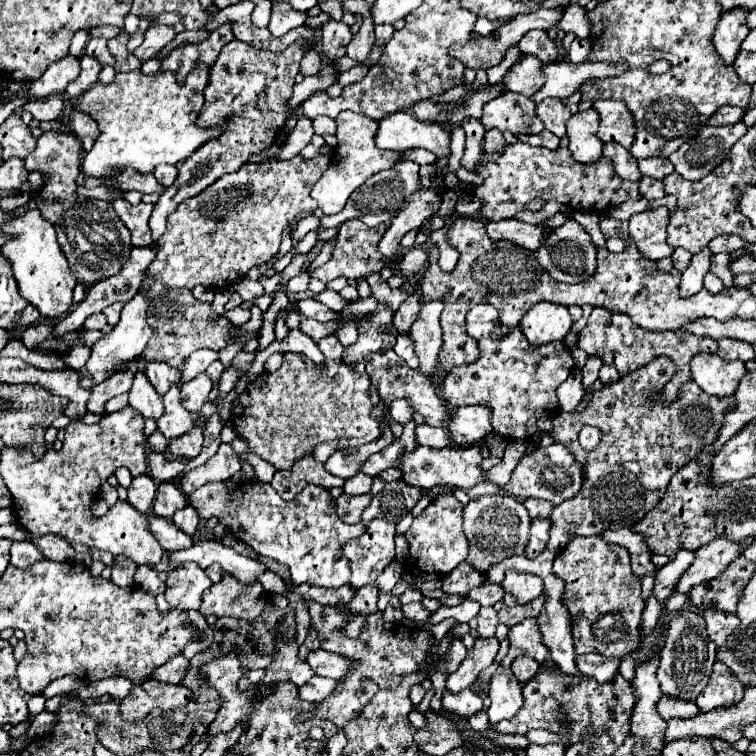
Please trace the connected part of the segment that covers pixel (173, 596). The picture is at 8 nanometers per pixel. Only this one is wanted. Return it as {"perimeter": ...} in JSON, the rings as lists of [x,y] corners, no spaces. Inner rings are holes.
{"perimeter":[[[186,564],[168,574],[166,580],[166,602],[178,610],[200,610],[202,592],[212,582],[198,564]]]}

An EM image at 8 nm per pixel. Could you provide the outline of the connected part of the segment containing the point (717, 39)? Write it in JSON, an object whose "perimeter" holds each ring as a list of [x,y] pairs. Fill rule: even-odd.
{"perimeter":[[[730,10],[730,12],[724,12],[718,26],[716,26],[716,32],[714,32],[714,48],[716,52],[722,56],[724,64],[732,64],[738,50],[740,50],[740,44],[742,40],[748,36],[748,26],[746,26],[746,10]]]}

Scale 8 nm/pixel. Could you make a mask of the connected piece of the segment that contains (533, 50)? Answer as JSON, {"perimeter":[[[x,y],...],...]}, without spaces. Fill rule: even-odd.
{"perimeter":[[[530,30],[526,36],[522,36],[522,40],[518,42],[518,48],[522,54],[534,54],[538,56],[544,64],[552,62],[558,54],[554,40],[548,38],[546,30]]]}

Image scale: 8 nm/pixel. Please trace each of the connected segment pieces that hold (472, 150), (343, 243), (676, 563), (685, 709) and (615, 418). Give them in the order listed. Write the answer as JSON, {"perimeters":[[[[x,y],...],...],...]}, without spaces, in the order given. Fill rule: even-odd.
{"perimeters":[[[[464,120],[462,124],[464,132],[466,132],[466,152],[460,160],[462,168],[466,170],[474,170],[474,166],[480,162],[482,158],[482,142],[484,142],[484,126],[480,124],[480,120]]],[[[348,220],[342,224],[342,234],[338,234],[338,242],[334,246],[334,252],[332,252],[332,258],[330,258],[330,268],[314,268],[310,270],[310,274],[320,280],[320,282],[330,282],[338,276],[344,276],[344,278],[360,278],[360,276],[368,276],[372,272],[380,272],[382,268],[386,268],[386,260],[382,260],[382,254],[378,252],[378,240],[384,236],[386,232],[386,224],[380,224],[376,228],[370,228],[366,224],[362,224],[360,220]]],[[[680,550],[672,562],[668,562],[666,566],[662,566],[658,570],[658,576],[654,580],[654,594],[660,602],[664,602],[668,596],[674,594],[674,586],[676,586],[678,578],[686,572],[686,568],[692,564],[692,560],[694,560],[694,552]]],[[[662,694],[662,698],[658,700],[658,714],[664,720],[670,718],[692,718],[698,714],[698,708],[694,702],[688,700],[670,700],[670,696]]],[[[658,356],[646,364],[646,368],[630,372],[618,382],[594,392],[584,412],[562,412],[554,416],[552,434],[556,436],[556,442],[568,446],[576,460],[584,464],[586,480],[582,490],[574,496],[574,500],[566,500],[552,510],[550,540],[538,558],[530,560],[524,558],[524,555],[514,555],[491,566],[485,573],[488,582],[495,584],[503,581],[506,568],[524,570],[542,578],[546,600],[538,616],[538,630],[542,632],[542,644],[546,644],[552,660],[564,674],[580,676],[574,664],[576,652],[570,634],[570,614],[562,604],[564,580],[556,578],[552,572],[554,558],[574,536],[594,536],[604,530],[634,526],[638,520],[642,520],[642,516],[654,508],[658,500],[662,500],[674,472],[686,466],[694,458],[694,452],[702,448],[702,444],[710,444],[710,440],[718,436],[718,428],[722,426],[722,412],[726,412],[726,408],[734,408],[734,396],[708,396],[692,380],[682,386],[682,392],[674,404],[665,406],[656,403],[653,395],[660,392],[673,376],[674,362]],[[642,402],[648,403],[646,410],[642,410]],[[584,426],[596,426],[602,432],[600,444],[590,452],[578,444],[578,432]]]]}

